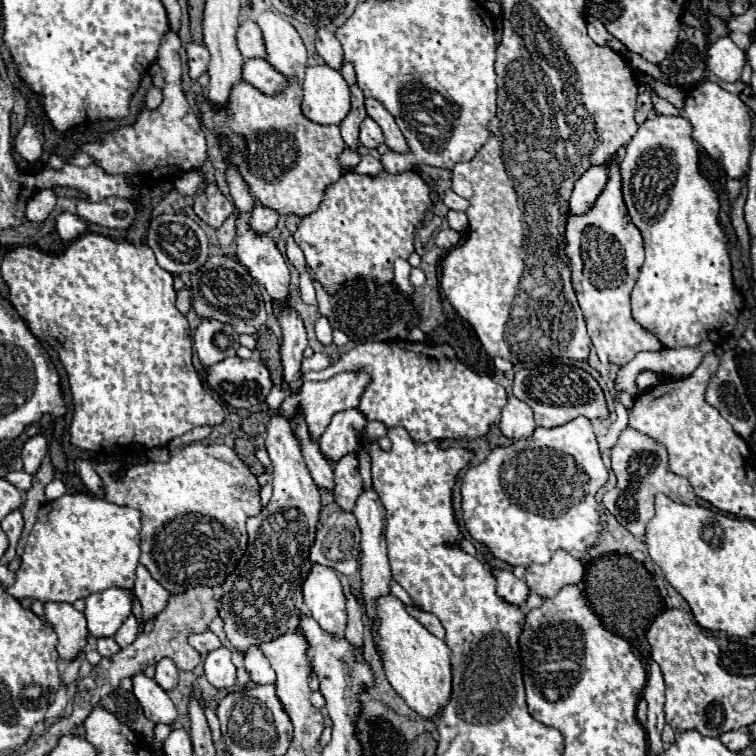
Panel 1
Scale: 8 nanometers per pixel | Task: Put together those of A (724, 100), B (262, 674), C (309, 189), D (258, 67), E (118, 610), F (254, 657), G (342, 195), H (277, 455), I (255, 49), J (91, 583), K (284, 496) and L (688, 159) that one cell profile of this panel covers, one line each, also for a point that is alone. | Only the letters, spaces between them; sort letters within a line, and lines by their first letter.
A
B F
C
D
E
G
H K
I
J
L

